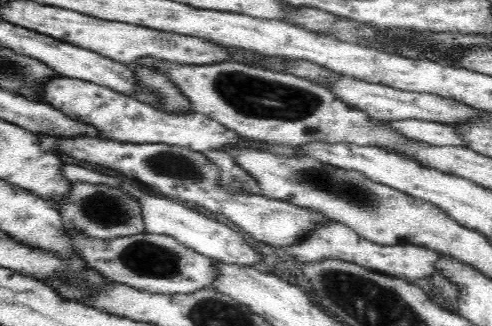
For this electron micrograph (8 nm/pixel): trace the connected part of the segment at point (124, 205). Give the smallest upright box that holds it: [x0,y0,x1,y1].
[49,182,146,240]

